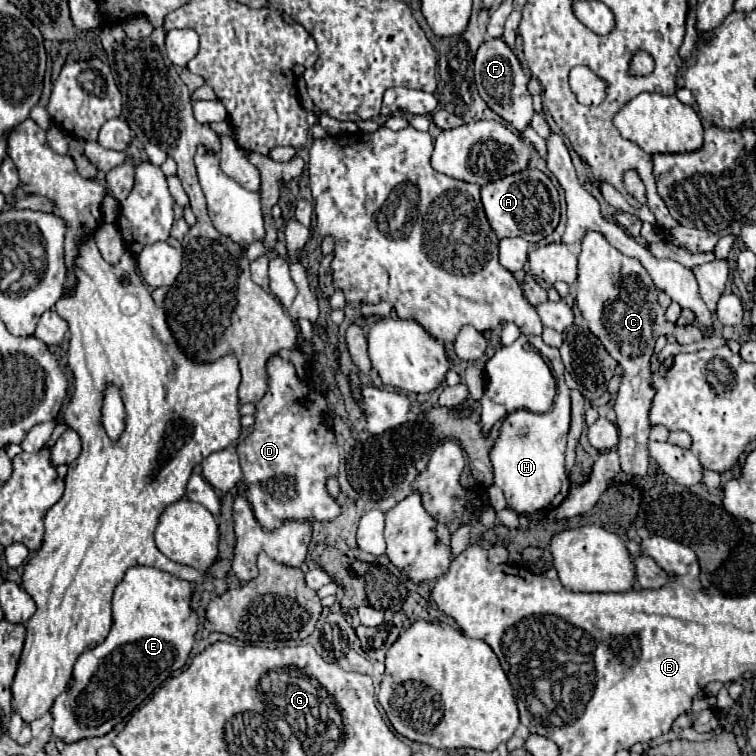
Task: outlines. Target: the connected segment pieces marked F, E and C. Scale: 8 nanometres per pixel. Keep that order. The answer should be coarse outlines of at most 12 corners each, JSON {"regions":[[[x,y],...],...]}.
{"regions":[[[503,39],[475,55],[483,101],[513,129],[533,117],[527,77]],[[141,565],[77,659],[53,737],[107,735],[187,663],[193,585]],[[599,231],[581,241],[575,301],[625,373],[621,469],[649,467],[649,359],[671,335],[659,289]]]}

